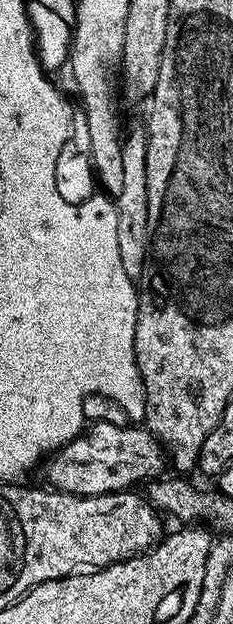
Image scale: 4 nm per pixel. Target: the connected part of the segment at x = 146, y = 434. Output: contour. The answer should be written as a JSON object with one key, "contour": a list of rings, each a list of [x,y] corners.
{"contour":[[[96,421],[83,428],[57,453],[50,454],[45,465],[46,477],[50,480],[47,482],[53,488],[61,493],[75,493],[78,497],[95,497],[130,491],[138,487],[134,485],[141,486],[157,478],[165,470],[162,468],[167,468],[168,454],[162,442],[145,427]]]}

